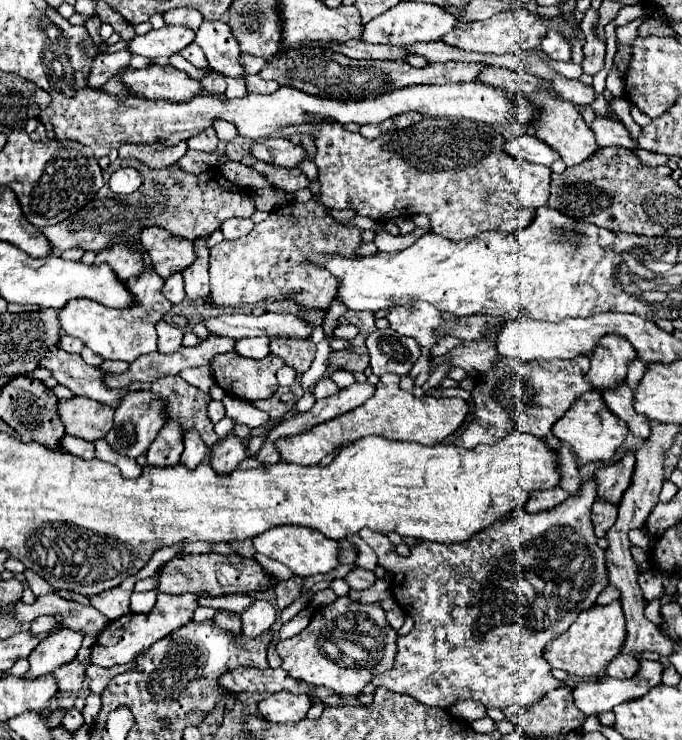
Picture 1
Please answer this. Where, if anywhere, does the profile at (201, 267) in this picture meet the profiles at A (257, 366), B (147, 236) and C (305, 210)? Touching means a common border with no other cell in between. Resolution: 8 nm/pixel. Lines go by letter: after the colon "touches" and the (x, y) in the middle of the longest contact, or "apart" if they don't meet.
A: apart
B: touches (196, 256)
C: touches (208, 274)

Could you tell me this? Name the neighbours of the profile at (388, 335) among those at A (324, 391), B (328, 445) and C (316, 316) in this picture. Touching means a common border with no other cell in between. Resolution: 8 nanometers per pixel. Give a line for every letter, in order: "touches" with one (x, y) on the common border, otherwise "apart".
A: apart
B: touches (391, 372)
C: apart

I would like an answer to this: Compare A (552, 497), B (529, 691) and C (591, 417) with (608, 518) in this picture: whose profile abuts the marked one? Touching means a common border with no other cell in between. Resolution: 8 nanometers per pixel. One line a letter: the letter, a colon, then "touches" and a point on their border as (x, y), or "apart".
A: apart
B: touches (592, 521)
C: apart

